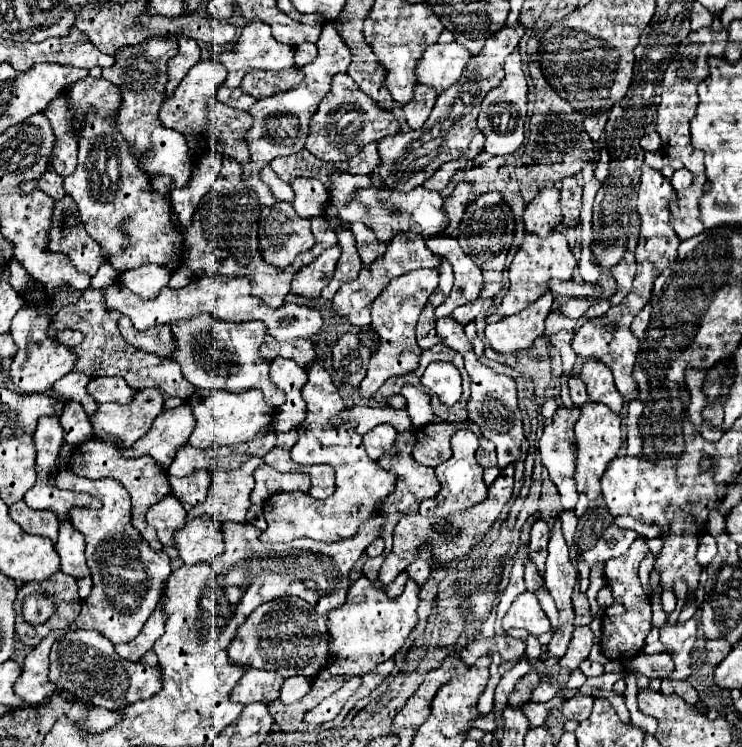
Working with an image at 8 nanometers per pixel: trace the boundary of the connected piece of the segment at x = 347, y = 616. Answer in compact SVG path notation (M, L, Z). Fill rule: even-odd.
M361 575L349 589L347 601L345 605L333 609L329 613L329 621L327 621L327 629L333 637L333 643L329 647L329 657L327 657L327 669L333 675L345 675L347 683L333 695L329 695L323 703L319 703L315 709L311 709L305 715L305 723L309 725L319 725L325 721L331 721L341 707L345 705L345 701L357 691L357 687L361 685L359 675L369 673L371 669L375 669L379 663L391 659L403 645L403 641L407 639L407 635L411 633L411 629L417 623L417 605L419 605L419 585L409 579L405 583L405 589L399 597L391 599L387 593L379 591L373 587L373 583Z

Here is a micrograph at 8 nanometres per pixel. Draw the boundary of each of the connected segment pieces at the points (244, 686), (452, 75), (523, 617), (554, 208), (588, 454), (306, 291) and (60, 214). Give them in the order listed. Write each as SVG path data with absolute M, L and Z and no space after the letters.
M247 669L245 675L239 679L235 689L231 691L231 699L239 701L243 705L249 705L253 701L269 703L279 697L283 677L275 671L265 669Z
M455 41L449 45L429 45L415 67L417 83L443 93L461 79L469 57L471 53L459 47Z
M529 591L519 593L519 597L511 603L507 615L501 621L503 629L511 629L511 627L521 627L527 629L531 635L541 635L545 631L551 629L551 623L545 615L545 611L541 609L537 597Z
M547 181L545 187L539 189L537 197L527 203L523 223L527 231L533 231L537 235L547 235L551 227L555 227L561 221L561 205L559 205L559 189L555 183Z
M585 403L581 407L579 421L575 423L575 437L579 447L575 471L577 491L587 493L589 499L597 499L597 495L601 493L601 475L605 473L607 463L617 457L621 447L621 417L603 403Z
M331 247L327 251L323 251L313 263L309 263L307 267L303 267L301 271L295 273L295 279L291 283L293 293L303 295L307 299L315 299L321 295L321 289L329 283L337 261L339 261L339 247Z
M69 195L55 201L49 249L63 251L81 273L87 273L91 277L103 263L103 257L99 255L99 245L83 231L75 201Z

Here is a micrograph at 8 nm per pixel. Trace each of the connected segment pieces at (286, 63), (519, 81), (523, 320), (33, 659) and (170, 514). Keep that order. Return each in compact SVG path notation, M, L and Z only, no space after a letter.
M253 21L253 23L247 23L243 27L243 33L239 37L239 41L233 45L233 49L229 51L223 51L219 53L215 59L219 59L219 63L223 63L229 71L227 79L225 79L225 85L227 87L239 87L241 79L249 73L249 71L257 71L257 69L263 69L263 71L283 71L283 69L289 69L289 67L295 67L295 61L293 61L293 53L295 49L289 47L289 45L283 45L279 41L273 39L271 35L271 27L263 21Z
M513 51L505 61L505 79L499 87L491 89L483 103L479 113L479 129L485 135L485 151L491 155L507 155L515 153L523 143L523 123L527 115L527 81L521 69L521 55L519 51Z
M545 291L537 301L533 301L523 311L505 317L497 323L485 327L485 337L489 345L499 353L511 353L527 349L545 331L545 317L551 313L553 295Z
M53 631L47 635L37 647L33 647L23 665L23 673L19 681L15 683L15 693L21 697L21 707L35 707L39 705L47 695L51 695L57 687L47 679L49 673L49 649L55 643L55 639L61 635L61 631Z
M167 493L161 501L147 509L147 523L157 531L163 545L173 545L173 533L185 523L185 515L187 511L181 501L173 493Z

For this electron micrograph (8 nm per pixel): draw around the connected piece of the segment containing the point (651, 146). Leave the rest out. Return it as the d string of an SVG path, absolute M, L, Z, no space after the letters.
M657 131L645 133L639 143L641 143L641 147L647 149L647 151L657 151L657 149L661 149L661 137L657 135Z

